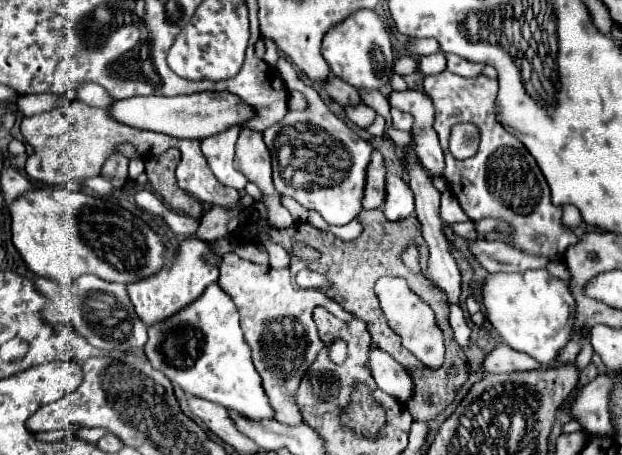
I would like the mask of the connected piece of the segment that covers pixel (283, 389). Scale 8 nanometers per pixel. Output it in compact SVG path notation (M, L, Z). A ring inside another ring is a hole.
M237 255L223 257L219 285L239 309L241 329L247 345L251 347L253 365L263 379L263 389L271 401L271 407L275 409L275 419L285 425L303 423L301 409L295 403L295 391L325 346L315 329L313 309L319 305L327 307L329 313L339 315L341 319L351 319L353 315L319 289L301 289L291 285L291 275L287 269L255 265Z

